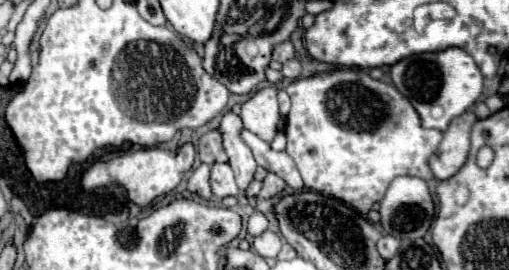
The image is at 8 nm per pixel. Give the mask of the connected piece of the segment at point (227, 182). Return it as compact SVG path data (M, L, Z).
M214 163L212 165L210 185L212 185L212 193L218 199L224 199L228 195L238 195L234 173L232 173L232 167L228 163Z

